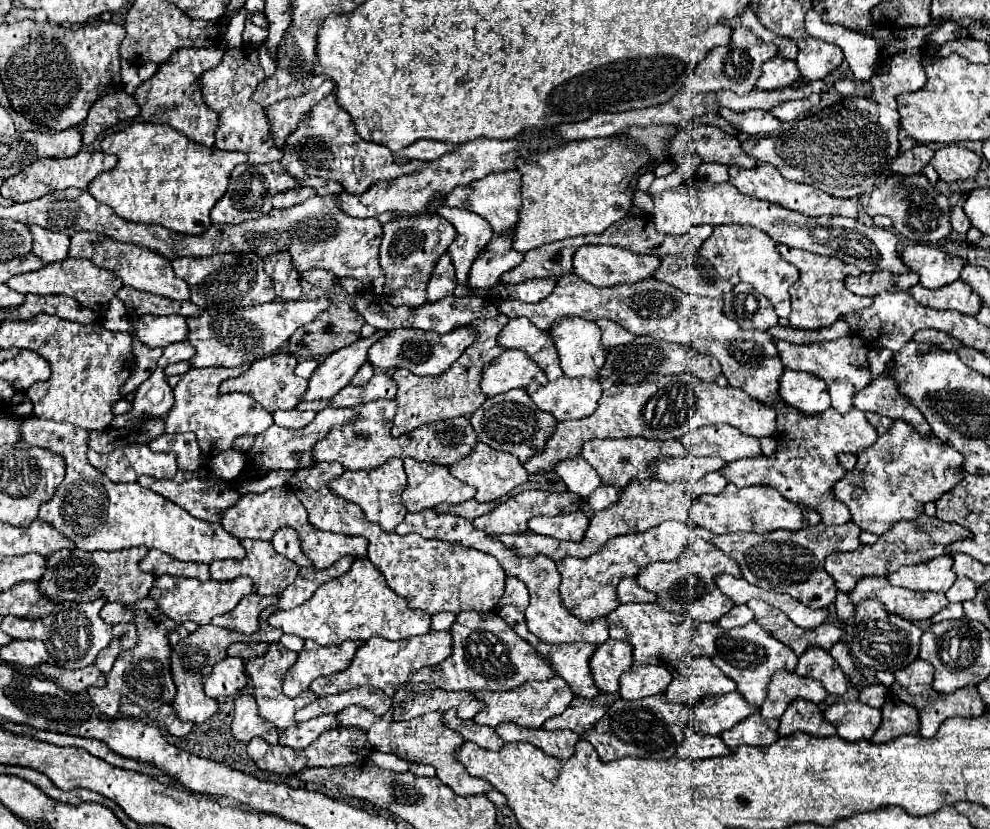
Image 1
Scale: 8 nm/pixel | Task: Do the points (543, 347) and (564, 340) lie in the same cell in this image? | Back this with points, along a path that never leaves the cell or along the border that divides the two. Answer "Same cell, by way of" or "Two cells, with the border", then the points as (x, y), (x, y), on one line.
Two cells, with the border (548, 332), (550, 333), (550, 336), (553, 338), (555, 347), (557, 348), (558, 360), (560, 360), (560, 366), (563, 370), (564, 376)

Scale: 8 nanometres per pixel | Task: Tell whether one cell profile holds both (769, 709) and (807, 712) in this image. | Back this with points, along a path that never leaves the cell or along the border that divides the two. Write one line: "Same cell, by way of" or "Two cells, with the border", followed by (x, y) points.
Two cells, with the border (779, 721), (780, 718), (785, 714), (787, 707), (793, 701), (795, 701), (795, 699), (803, 698), (807, 701), (812, 701), (813, 703), (821, 705)

